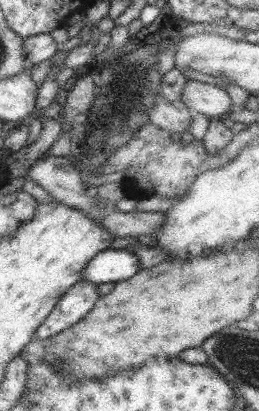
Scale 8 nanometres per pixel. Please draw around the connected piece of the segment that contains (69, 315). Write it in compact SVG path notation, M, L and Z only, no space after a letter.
M82 280L66 290L52 311L34 332L34 339L42 340L58 334L88 314L100 298L97 286Z

